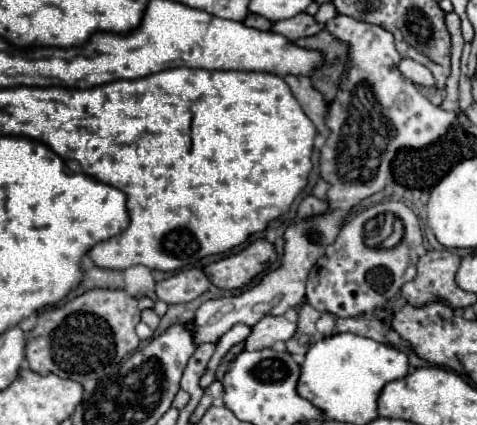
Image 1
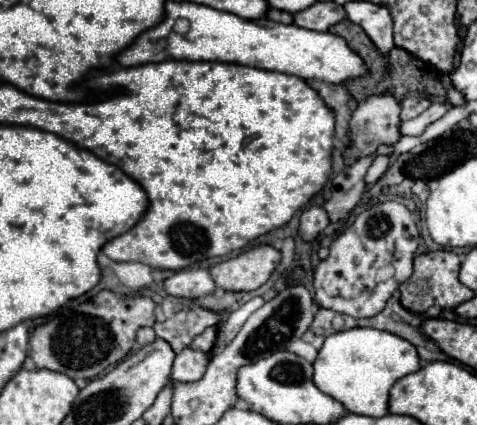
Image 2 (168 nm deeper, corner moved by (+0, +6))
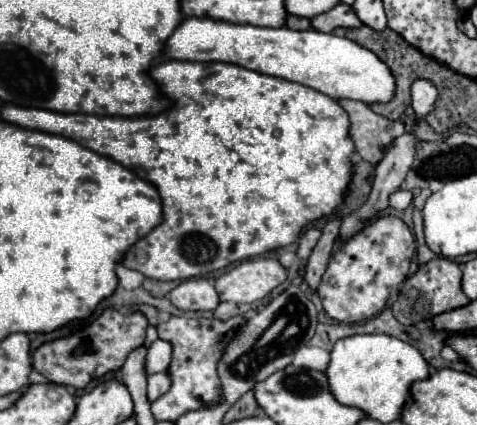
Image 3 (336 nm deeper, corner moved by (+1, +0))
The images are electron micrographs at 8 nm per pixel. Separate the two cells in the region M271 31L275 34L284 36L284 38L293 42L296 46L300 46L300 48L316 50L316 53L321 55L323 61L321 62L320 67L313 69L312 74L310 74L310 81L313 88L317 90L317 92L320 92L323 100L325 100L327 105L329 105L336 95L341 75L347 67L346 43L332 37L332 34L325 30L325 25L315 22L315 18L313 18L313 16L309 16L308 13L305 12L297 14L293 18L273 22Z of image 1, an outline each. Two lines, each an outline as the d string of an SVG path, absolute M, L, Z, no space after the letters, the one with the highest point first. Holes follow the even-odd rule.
M305 12L297 14L293 18L273 22L271 26L273 33L284 36L290 42L312 36L322 29L325 29L325 25L315 22L315 18Z
M325 29L320 32L300 38L293 42L296 46L308 50L316 50L323 61L320 67L313 69L310 81L323 100L329 105L337 92L337 86L344 69L347 67L347 45L345 42L332 37Z

